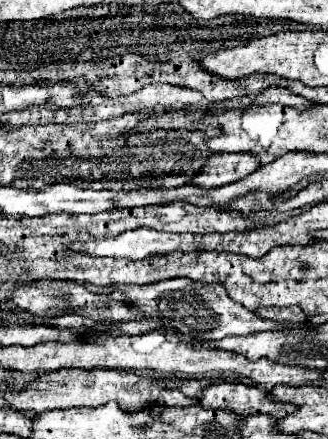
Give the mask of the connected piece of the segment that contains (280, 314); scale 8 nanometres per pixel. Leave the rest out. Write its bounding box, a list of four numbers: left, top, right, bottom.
[255,306,305,322]

